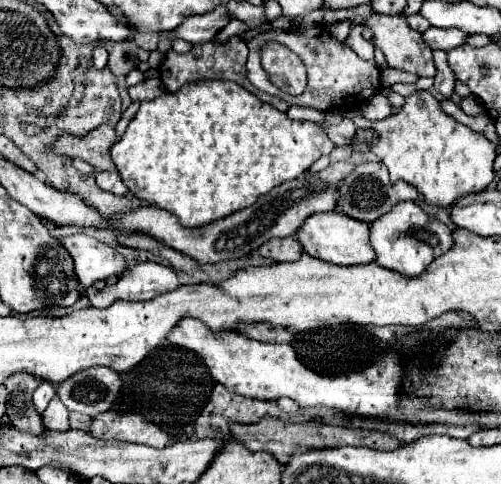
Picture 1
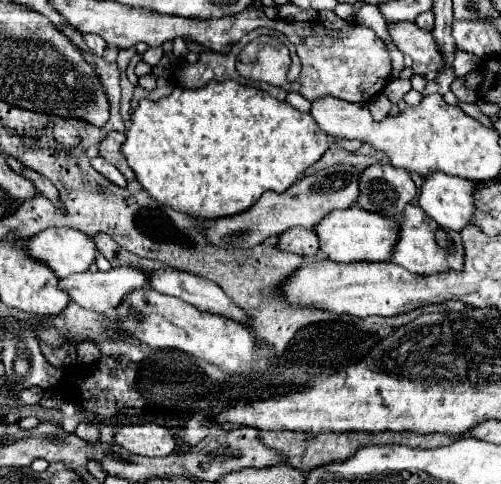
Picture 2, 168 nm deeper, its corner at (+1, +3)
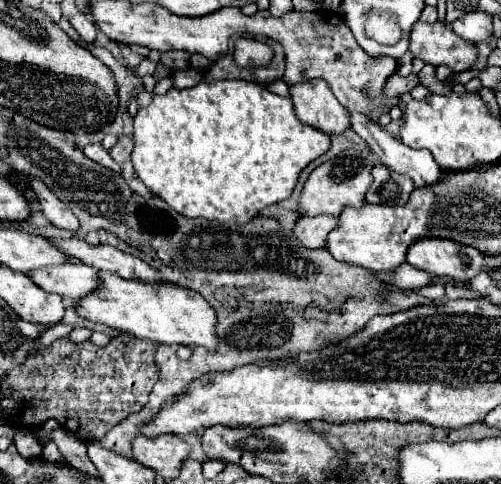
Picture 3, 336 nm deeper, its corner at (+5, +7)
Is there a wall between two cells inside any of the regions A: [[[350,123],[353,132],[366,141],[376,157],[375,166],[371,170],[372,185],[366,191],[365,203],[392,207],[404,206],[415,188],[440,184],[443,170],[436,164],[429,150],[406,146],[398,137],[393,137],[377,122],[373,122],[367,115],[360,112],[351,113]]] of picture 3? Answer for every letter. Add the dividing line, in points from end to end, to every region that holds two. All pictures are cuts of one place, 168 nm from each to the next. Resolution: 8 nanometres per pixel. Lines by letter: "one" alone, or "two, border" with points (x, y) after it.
A: two, border (376, 162), (394, 171), (406, 174), (415, 187)

